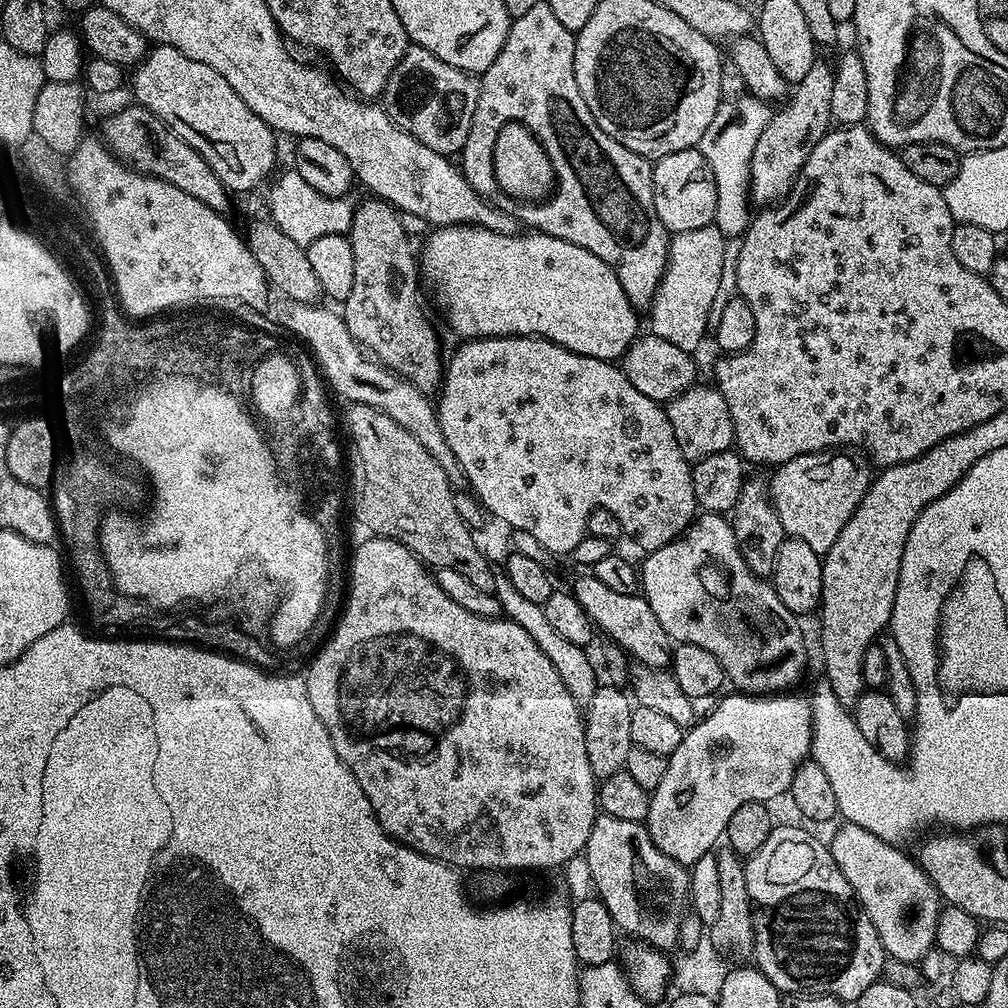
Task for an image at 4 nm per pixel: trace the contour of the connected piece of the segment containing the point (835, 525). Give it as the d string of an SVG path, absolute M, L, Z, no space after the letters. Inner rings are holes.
M848 450L811 452L790 458L773 471L776 473L767 481L766 491L782 522L785 537L806 542L810 550L821 554L834 546L842 526L850 522L858 502L862 502L874 479L869 461L856 461L852 456L855 455Z

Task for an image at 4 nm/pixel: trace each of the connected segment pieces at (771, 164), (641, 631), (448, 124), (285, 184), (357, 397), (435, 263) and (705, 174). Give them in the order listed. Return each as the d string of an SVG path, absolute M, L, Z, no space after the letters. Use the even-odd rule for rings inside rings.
M818 60L800 83L793 87L789 98L780 106L783 107L769 115L766 130L762 130L758 146L754 146L748 179L751 199L755 203L757 200L760 206L771 205L788 195L806 158L810 158L810 150L814 150L814 146L818 146L821 138L830 131L833 123L830 97L834 76L833 67L824 60Z
M580 574L576 581L570 585L570 591L578 606L586 610L586 614L592 619L593 625L600 628L612 639L611 643L621 651L627 653L637 665L646 668L668 668L670 664L670 649L674 642L662 630L662 622L650 610L650 602L643 595L618 594L615 590L609 590L603 582L591 574Z
M412 46L398 62L394 74L390 74L388 85L382 93L382 107L399 128L406 130L406 134L418 138L422 146L451 157L464 150L466 134L470 134L470 122L474 118L474 106L478 102L479 93L480 86L475 75L442 62L442 58L430 54L430 50Z
M288 170L270 190L270 218L294 242L307 247L310 242L326 237L327 234L349 233L355 211L354 204L350 201L351 199L345 197L320 195L295 170Z
M288 300L280 308L280 324L286 331L293 332L298 339L308 343L307 351L314 357L327 387L333 393L336 391L348 404L374 406L374 410L390 414L390 418L394 418L402 430L414 434L414 438L418 438L418 442L430 450L434 460L442 466L442 470L446 470L448 479L457 489L467 489L468 479L462 466L458 466L458 458L454 458L454 450L450 450L450 442L446 442L446 434L442 434L433 401L410 381L369 355L351 336L343 315L337 309L335 312L332 308L320 307Z
M445 224L437 227L428 236L424 244L424 253L419 253L418 264L422 269L423 279L428 279L430 287L436 291L436 300L448 319L448 324L468 340L484 340L488 336L538 336L574 354L582 354L590 358L598 358L609 362L616 362L637 340L640 331L638 309L632 305L630 298L626 298L626 290L622 290L622 282L618 282L618 274L598 258L598 254L590 254L590 250L582 250L582 246L574 246L574 242L566 242L562 238L548 236L544 232L533 231L532 236L520 236L521 234L509 234L507 232L495 232L481 228L479 224Z
M699 147L659 157L652 164L652 189L654 210L658 210L658 218L662 218L662 226L669 234L702 230L716 219L718 190L714 182L714 170L710 170L710 162L706 162Z

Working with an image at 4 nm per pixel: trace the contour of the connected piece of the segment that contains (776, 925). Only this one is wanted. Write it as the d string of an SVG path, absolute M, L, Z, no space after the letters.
M773 827L770 838L762 842L762 850L747 857L744 873L754 905L754 964L781 994L836 996L845 1002L854 1002L881 979L886 953L874 930L874 922L870 922L852 893L850 882L846 882L842 870L838 870L831 847L804 828Z

